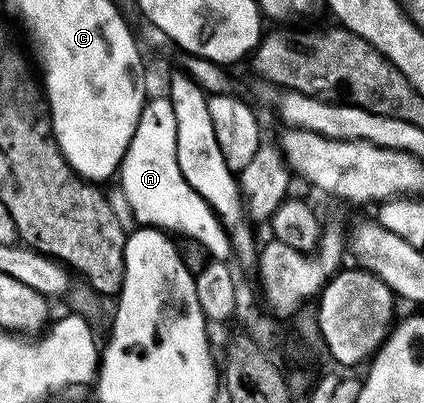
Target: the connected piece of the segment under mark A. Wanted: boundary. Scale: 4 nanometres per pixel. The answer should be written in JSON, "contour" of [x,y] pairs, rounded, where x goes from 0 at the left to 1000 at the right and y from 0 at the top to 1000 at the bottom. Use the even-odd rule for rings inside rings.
{"contour":[[[382,243],[382,248],[351,246],[347,256],[342,256],[335,283],[330,285],[330,300],[325,303],[321,320],[311,325],[311,347],[302,357],[302,370],[297,372],[297,382],[292,385],[292,402],[278,419],[278,449],[281,447],[285,462],[292,464],[292,486],[297,494],[302,494],[302,506],[307,514],[311,514],[314,531],[321,533],[325,543],[330,543],[328,553],[333,558],[356,561],[363,566],[375,566],[380,571],[394,571],[399,578],[406,581],[417,581],[415,576],[425,576],[422,583],[427,588],[446,586],[448,591],[458,591],[467,600],[476,600],[476,610],[486,610],[493,638],[507,640],[512,645],[535,648],[540,638],[550,633],[538,578],[531,563],[519,553],[517,536],[505,529],[498,509],[493,509],[488,499],[472,489],[460,476],[460,471],[455,471],[441,457],[439,444],[422,427],[420,392],[415,390],[415,303],[410,273],[406,270],[406,256],[396,243]]]}

